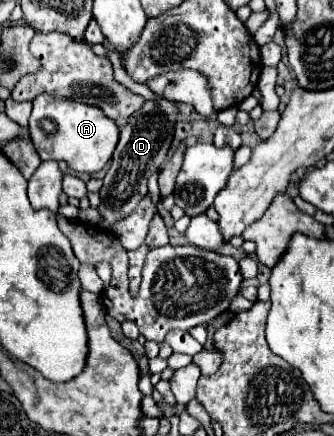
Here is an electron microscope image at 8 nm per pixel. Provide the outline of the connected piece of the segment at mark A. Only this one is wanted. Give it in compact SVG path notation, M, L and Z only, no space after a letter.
M40 94L34 100L28 130L32 144L42 160L56 160L56 162L64 160L70 170L88 174L98 172L106 166L118 142L116 124L110 118L106 118L100 112L100 108L68 98L54 98L50 94Z

